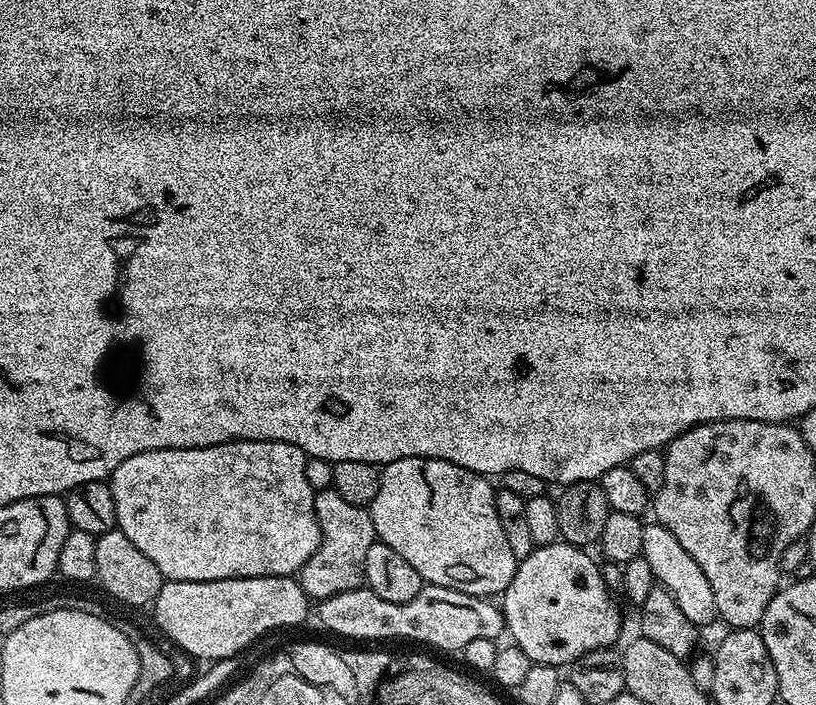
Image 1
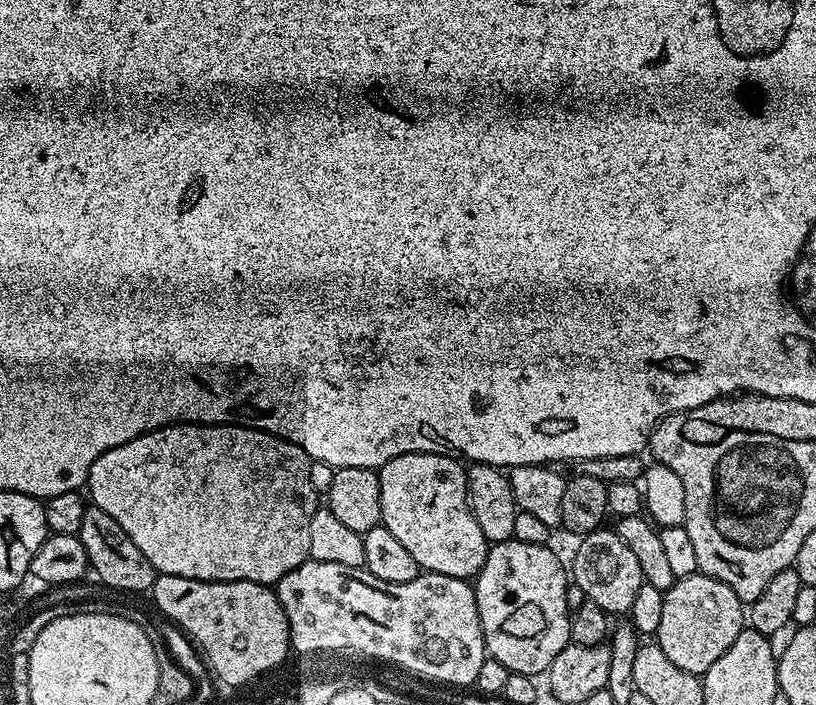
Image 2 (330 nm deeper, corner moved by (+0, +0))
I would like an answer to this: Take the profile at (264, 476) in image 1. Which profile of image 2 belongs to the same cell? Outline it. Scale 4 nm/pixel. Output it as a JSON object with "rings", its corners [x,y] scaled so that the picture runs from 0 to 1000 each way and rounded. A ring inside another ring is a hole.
{"rings":[[[208,601],[205,607],[176,613],[140,638],[130,638],[110,661],[105,698],[110,709],[113,702],[112,713],[116,719],[130,723],[130,729],[135,729],[135,735],[140,735],[140,740],[145,740],[145,746],[159,757],[159,769],[164,769],[164,774],[179,786],[192,813],[261,826],[305,823],[313,828],[333,831],[352,811],[379,793],[380,735],[390,719],[390,701],[385,689],[380,689],[379,657],[376,644],[365,631],[357,630],[344,618],[320,613],[316,607],[301,607],[298,601]]]}

